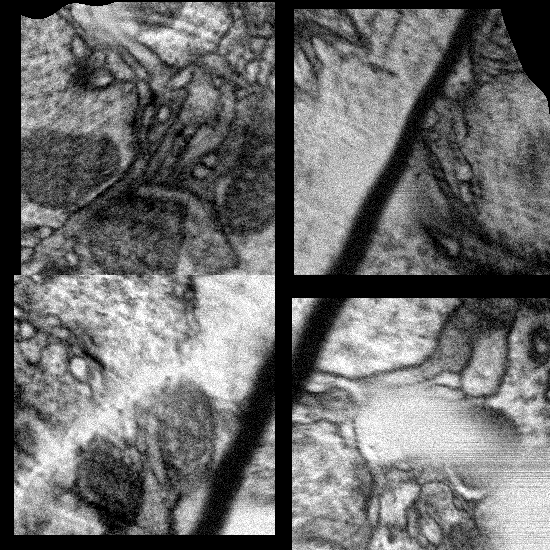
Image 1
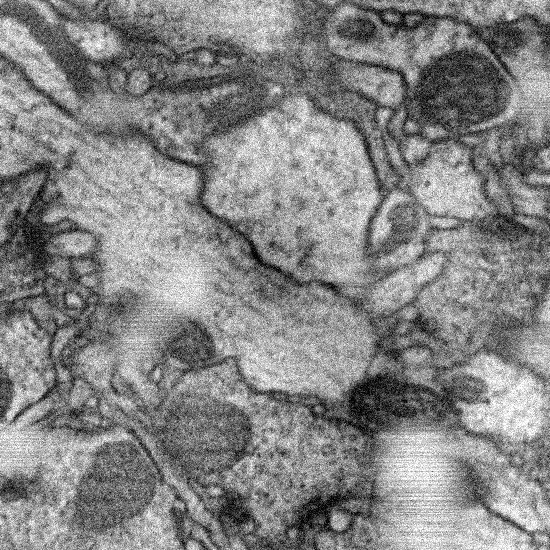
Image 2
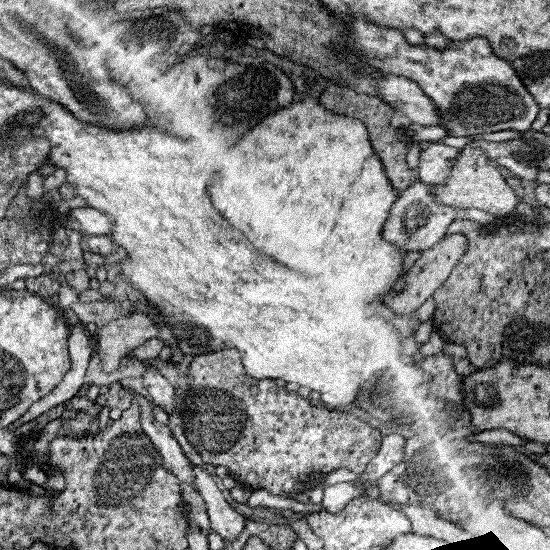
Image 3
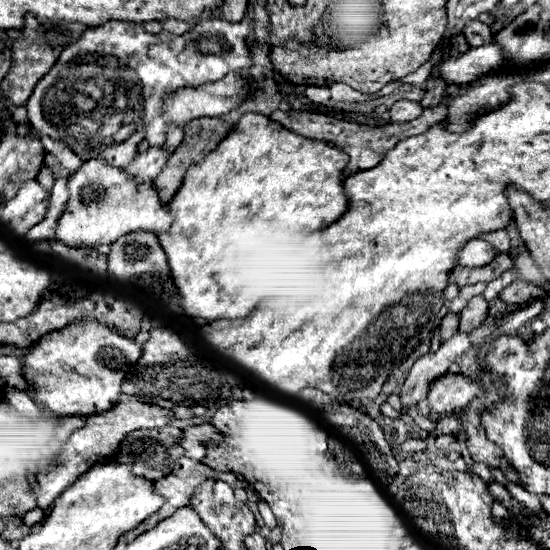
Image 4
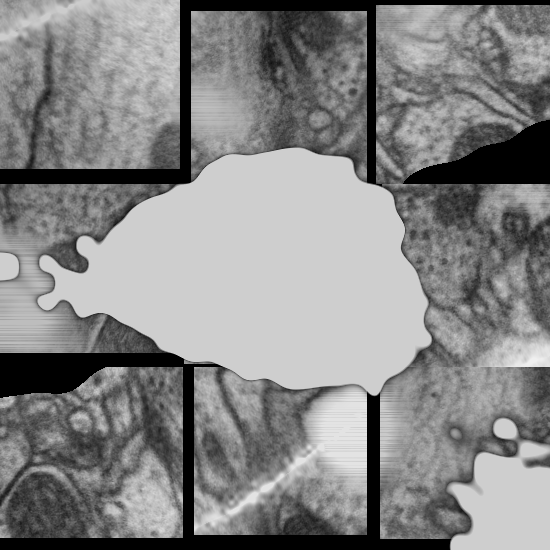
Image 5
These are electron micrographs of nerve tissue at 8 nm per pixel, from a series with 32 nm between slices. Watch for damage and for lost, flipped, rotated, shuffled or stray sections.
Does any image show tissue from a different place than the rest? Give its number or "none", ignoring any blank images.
none

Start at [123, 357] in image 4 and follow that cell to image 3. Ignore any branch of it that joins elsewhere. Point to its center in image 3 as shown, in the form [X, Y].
[532, 403]

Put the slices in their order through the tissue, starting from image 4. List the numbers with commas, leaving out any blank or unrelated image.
4, 1, 2, 5, 3

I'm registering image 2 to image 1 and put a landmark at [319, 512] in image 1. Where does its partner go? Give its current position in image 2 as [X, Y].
[521, 270]

